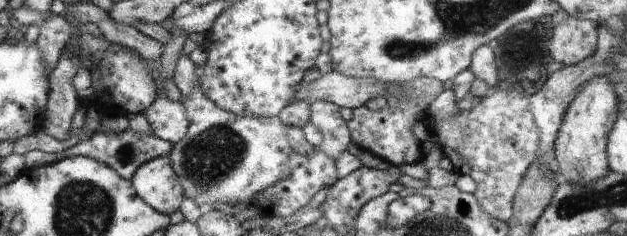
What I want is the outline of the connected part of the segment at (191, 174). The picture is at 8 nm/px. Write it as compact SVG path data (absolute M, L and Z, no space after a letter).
M183 55L178 59L172 79L181 92L189 122L186 136L173 145L169 156L172 170L183 189L183 198L192 199L198 206L221 201L234 205L250 201L278 179L288 179L290 167L286 161L293 148L286 135L286 124L276 116L237 117L215 108L211 100L205 100L201 95L196 68L189 57Z

